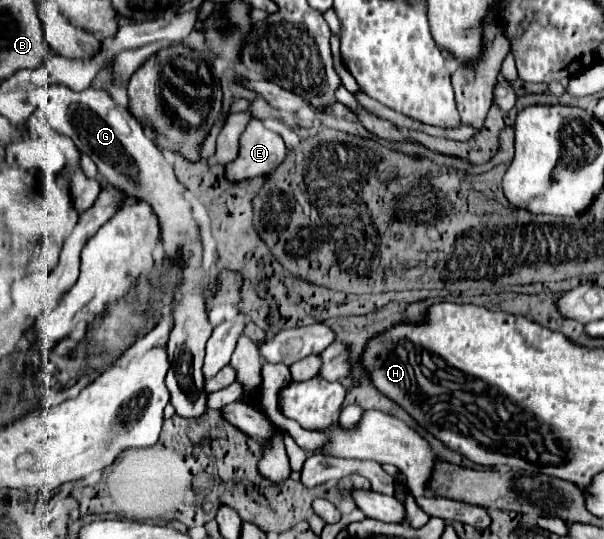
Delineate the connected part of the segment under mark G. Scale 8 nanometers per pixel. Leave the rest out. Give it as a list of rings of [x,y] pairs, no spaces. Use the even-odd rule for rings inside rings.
[[[51,86],[49,98],[43,100],[41,110],[47,116],[47,122],[59,134],[69,136],[75,142],[75,146],[81,150],[81,154],[87,154],[95,162],[99,174],[107,180],[107,184],[115,184],[115,188],[123,188],[123,192],[127,192],[127,198],[143,200],[143,202],[151,204],[151,210],[155,210],[155,216],[159,218],[159,226],[161,226],[163,250],[165,250],[167,258],[171,262],[179,264],[179,268],[181,268],[181,288],[179,288],[175,306],[171,310],[173,330],[171,330],[169,342],[167,342],[167,358],[169,358],[171,368],[167,372],[165,384],[167,384],[169,394],[171,394],[171,404],[175,406],[179,416],[183,416],[183,418],[201,416],[207,410],[207,404],[205,404],[207,394],[203,390],[205,380],[203,380],[203,374],[201,374],[201,366],[203,366],[203,358],[205,358],[205,342],[209,340],[213,326],[207,318],[207,306],[205,306],[207,304],[207,292],[203,290],[203,278],[205,278],[203,260],[201,260],[203,242],[201,242],[201,236],[199,236],[199,224],[191,216],[191,204],[185,200],[185,186],[179,184],[179,180],[173,174],[173,166],[165,160],[163,152],[155,146],[155,142],[145,134],[143,126],[129,114],[129,110],[125,106],[119,108],[107,92],[93,90],[93,88],[87,88],[83,92],[73,92],[73,90],[67,90],[65,86]]]

